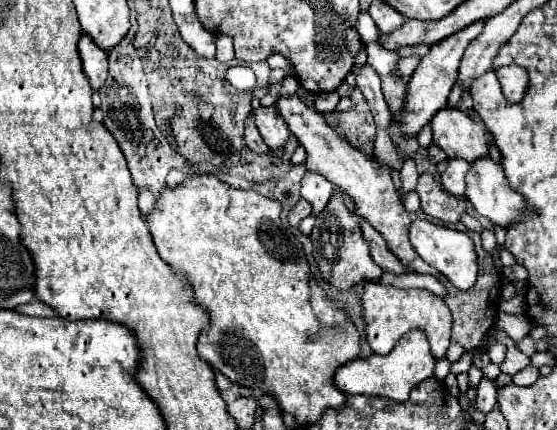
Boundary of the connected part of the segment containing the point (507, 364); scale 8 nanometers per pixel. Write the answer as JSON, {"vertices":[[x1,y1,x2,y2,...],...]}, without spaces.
{"vertices":[[494,329,494,334,496,340,503,343,507,347,506,358,499,367,501,367,501,371,503,373,509,373,509,375,515,375,517,371,521,371,521,369,525,369,527,365,529,365,529,357,525,357,523,353,521,353,521,349,517,347,517,343,513,341,508,335,505,333,501,334,498,337,498,329]]}

